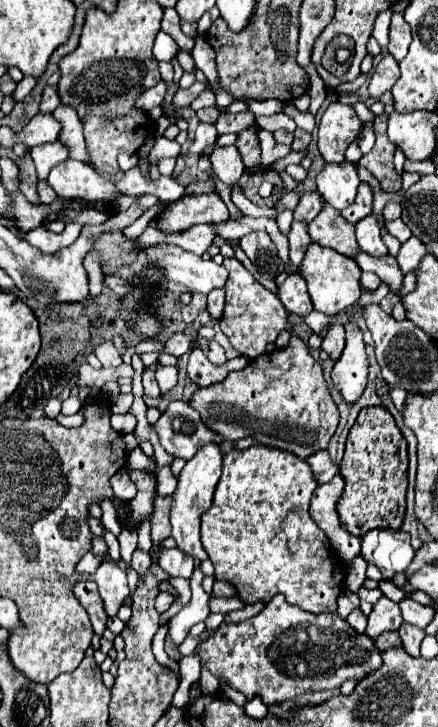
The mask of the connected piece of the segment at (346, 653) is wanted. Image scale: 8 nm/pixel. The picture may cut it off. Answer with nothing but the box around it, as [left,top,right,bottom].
[197,597,381,705]

